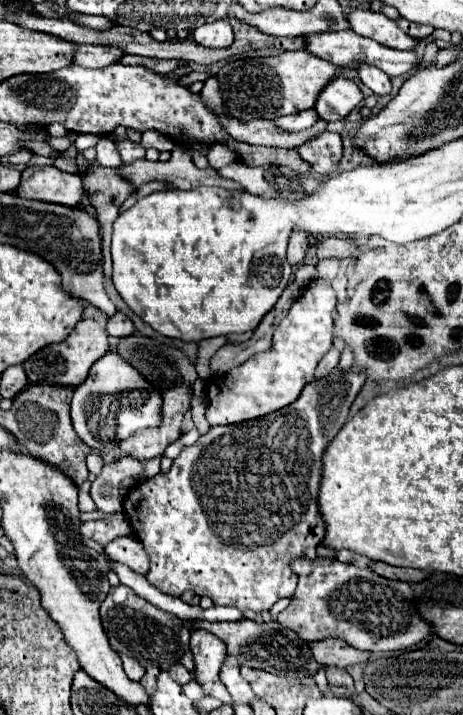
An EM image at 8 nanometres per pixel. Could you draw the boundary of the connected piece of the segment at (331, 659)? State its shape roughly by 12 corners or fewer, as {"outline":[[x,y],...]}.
{"outline":[[345,640],[313,642],[311,652],[323,666],[365,664],[371,652],[361,652]]}

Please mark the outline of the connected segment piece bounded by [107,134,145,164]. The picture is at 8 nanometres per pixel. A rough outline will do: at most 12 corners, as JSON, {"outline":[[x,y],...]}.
{"outline":[[115,134],[107,138],[115,142],[125,164],[143,158],[145,148],[129,138],[117,142]]}

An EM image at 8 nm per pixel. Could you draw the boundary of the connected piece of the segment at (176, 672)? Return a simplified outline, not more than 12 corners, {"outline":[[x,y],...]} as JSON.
{"outline":[[183,664],[169,668],[169,674],[181,686],[191,680]]}

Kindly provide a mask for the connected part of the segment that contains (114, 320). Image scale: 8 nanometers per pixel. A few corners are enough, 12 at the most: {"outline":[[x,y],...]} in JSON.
{"outline":[[123,312],[107,320],[109,336],[133,334],[133,322]]}

